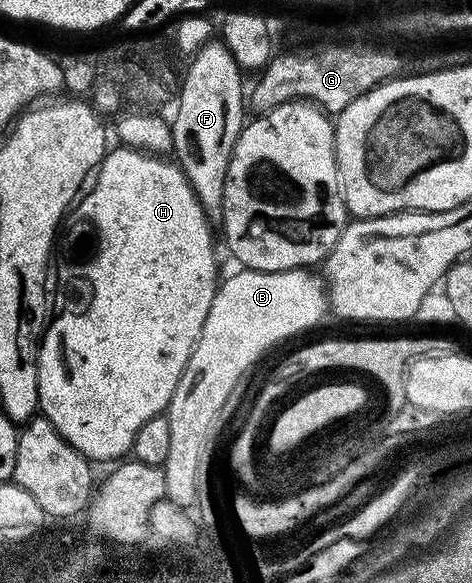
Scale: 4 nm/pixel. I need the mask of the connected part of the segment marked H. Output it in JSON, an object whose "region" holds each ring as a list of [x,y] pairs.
{"region":[[[116,147],[116,150],[105,152],[104,160],[100,162],[95,172],[100,177],[100,185],[96,185],[96,193],[88,197],[88,213],[96,217],[96,225],[100,225],[100,257],[95,257],[92,265],[78,267],[68,272],[68,351],[56,355],[56,359],[38,359],[44,364],[44,393],[40,397],[40,407],[66,407],[66,409],[48,409],[42,414],[89,462],[112,461],[123,458],[134,443],[134,435],[146,419],[161,416],[167,410],[170,399],[174,395],[172,377],[180,377],[200,338],[202,327],[206,323],[206,315],[210,311],[210,303],[216,294],[218,276],[216,277],[216,245],[212,242],[213,226],[208,216],[202,211],[190,183],[180,166],[160,155],[141,153],[139,149]]]}

